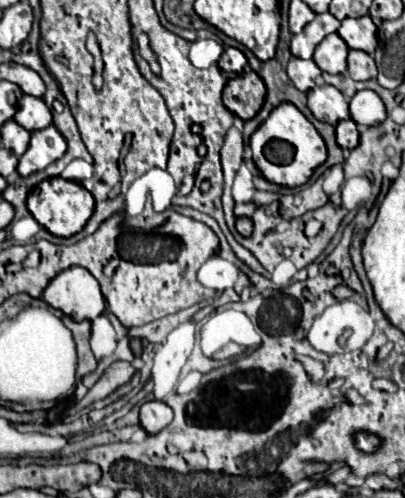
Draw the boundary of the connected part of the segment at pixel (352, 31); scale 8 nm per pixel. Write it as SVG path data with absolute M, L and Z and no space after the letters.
M369 16L359 18L345 18L337 34L345 40L345 44L353 50L363 50L373 54L377 48L377 26Z

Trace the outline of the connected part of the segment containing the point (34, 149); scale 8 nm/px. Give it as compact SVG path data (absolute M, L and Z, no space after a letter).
M53 124L43 130L35 130L31 132L31 142L27 152L19 158L17 172L21 176L39 172L47 168L51 162L59 160L65 154L65 150L67 150L67 142Z

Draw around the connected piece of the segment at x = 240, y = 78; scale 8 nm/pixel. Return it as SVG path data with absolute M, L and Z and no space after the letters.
M243 70L225 84L223 104L241 120L251 120L265 100L265 84L253 70Z

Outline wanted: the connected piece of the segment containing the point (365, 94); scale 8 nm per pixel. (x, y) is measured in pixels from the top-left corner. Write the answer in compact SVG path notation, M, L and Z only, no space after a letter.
M359 90L349 102L351 120L365 126L377 126L387 118L383 100L373 90Z

